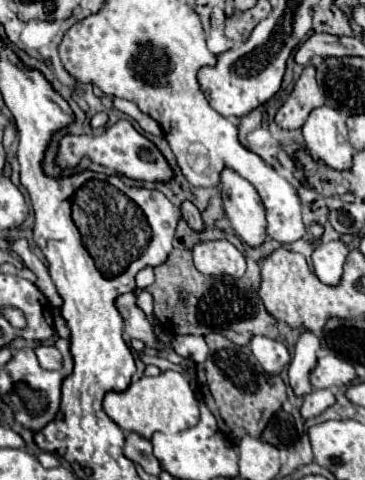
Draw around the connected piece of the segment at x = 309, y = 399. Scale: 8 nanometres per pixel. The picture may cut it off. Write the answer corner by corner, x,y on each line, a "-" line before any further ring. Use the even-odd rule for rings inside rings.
312,390
304,396
304,404
300,408
300,414
308,420
318,414
322,414
326,408
330,408
336,402
334,394
330,390

